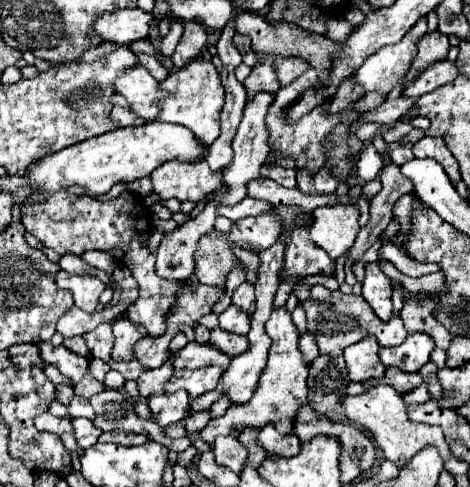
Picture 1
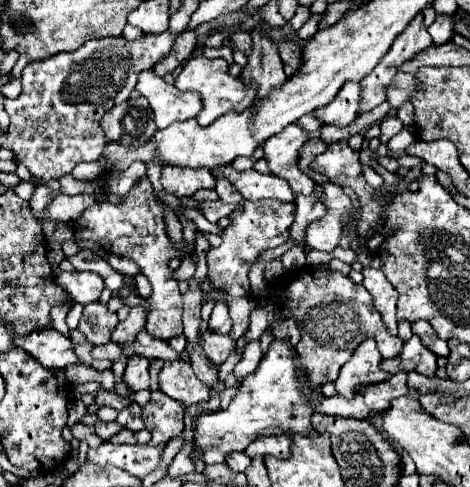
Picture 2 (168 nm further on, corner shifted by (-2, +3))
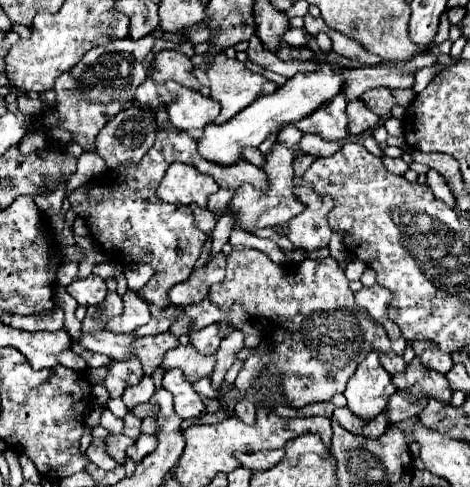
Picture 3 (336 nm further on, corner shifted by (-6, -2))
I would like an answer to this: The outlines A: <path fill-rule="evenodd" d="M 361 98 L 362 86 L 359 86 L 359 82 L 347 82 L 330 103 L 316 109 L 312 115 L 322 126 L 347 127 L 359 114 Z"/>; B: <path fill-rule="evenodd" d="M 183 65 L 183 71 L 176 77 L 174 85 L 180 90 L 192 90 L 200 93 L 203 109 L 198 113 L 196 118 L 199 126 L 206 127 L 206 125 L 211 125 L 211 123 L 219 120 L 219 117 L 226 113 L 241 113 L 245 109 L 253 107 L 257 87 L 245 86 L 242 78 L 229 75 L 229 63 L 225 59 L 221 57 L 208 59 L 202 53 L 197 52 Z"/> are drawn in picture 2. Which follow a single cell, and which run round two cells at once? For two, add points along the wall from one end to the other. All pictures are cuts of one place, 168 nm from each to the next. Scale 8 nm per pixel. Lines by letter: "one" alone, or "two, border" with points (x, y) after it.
A: one
B: one

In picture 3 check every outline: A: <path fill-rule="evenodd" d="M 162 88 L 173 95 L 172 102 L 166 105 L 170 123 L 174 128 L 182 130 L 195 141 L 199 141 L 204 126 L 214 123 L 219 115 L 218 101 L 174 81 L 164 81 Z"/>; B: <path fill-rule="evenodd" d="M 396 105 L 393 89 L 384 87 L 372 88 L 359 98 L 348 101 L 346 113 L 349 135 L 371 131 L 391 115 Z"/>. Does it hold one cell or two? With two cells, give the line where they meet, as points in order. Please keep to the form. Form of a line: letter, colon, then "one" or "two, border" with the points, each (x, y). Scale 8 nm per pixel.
A: one
B: two, border (359, 97), (370, 108), (383, 118)

